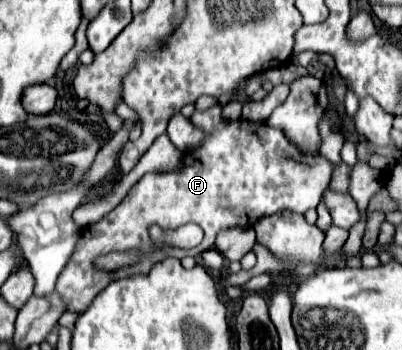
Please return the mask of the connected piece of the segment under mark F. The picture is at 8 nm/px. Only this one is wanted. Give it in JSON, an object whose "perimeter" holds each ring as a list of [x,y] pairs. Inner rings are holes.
{"perimeter":[[[214,105],[206,111],[194,111],[190,121],[204,131],[204,141],[200,147],[186,151],[182,167],[172,173],[144,175],[112,213],[108,213],[96,225],[90,225],[90,233],[82,235],[72,261],[64,267],[56,283],[56,291],[62,295],[68,311],[82,313],[92,303],[92,299],[110,285],[110,281],[118,281],[130,275],[146,275],[166,257],[184,259],[186,255],[202,255],[214,247],[218,231],[232,227],[254,227],[262,217],[274,215],[278,211],[306,213],[308,209],[318,207],[322,193],[330,185],[334,169],[322,153],[304,153],[284,135],[282,129],[270,127],[264,121],[226,119],[220,105]],[[186,223],[198,223],[204,229],[204,241],[198,247],[188,251],[150,251],[148,229],[152,225],[160,225],[162,229],[176,229]],[[128,249],[138,249],[144,253],[138,265],[112,273],[94,269],[92,261],[98,255]]]}

